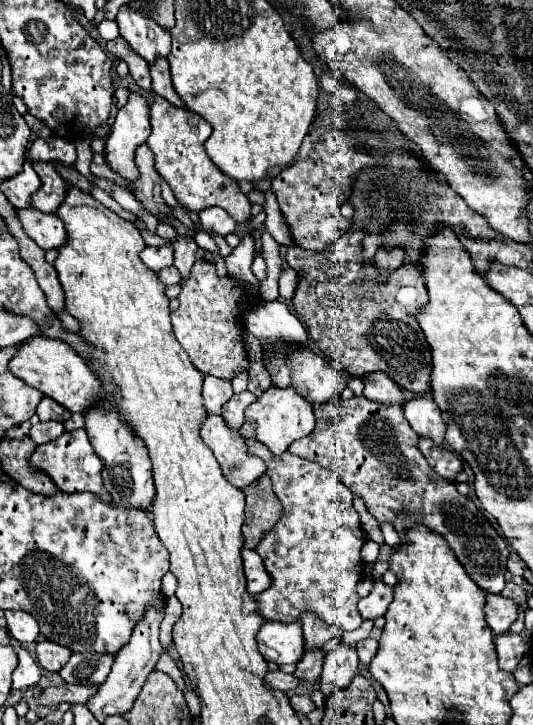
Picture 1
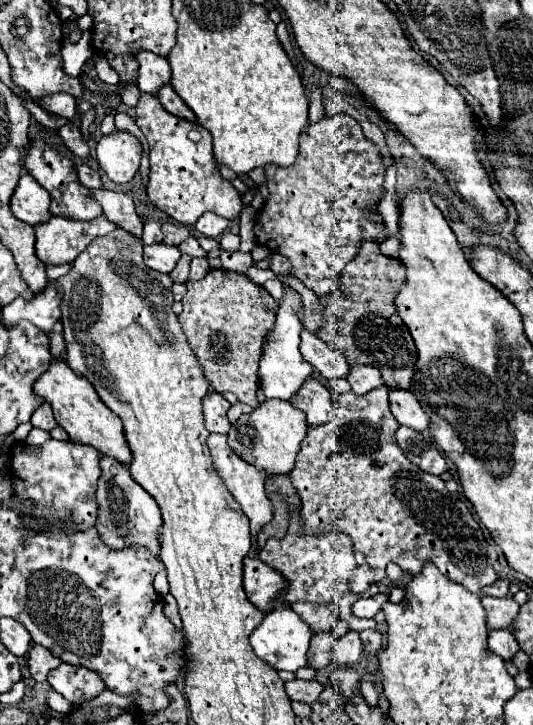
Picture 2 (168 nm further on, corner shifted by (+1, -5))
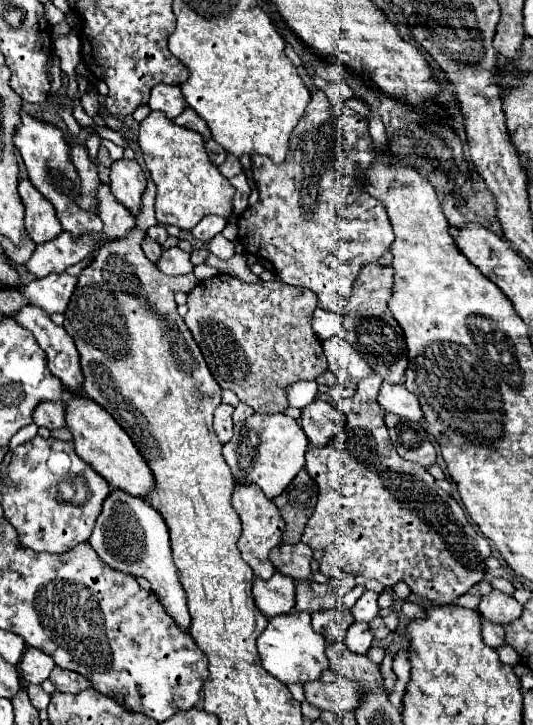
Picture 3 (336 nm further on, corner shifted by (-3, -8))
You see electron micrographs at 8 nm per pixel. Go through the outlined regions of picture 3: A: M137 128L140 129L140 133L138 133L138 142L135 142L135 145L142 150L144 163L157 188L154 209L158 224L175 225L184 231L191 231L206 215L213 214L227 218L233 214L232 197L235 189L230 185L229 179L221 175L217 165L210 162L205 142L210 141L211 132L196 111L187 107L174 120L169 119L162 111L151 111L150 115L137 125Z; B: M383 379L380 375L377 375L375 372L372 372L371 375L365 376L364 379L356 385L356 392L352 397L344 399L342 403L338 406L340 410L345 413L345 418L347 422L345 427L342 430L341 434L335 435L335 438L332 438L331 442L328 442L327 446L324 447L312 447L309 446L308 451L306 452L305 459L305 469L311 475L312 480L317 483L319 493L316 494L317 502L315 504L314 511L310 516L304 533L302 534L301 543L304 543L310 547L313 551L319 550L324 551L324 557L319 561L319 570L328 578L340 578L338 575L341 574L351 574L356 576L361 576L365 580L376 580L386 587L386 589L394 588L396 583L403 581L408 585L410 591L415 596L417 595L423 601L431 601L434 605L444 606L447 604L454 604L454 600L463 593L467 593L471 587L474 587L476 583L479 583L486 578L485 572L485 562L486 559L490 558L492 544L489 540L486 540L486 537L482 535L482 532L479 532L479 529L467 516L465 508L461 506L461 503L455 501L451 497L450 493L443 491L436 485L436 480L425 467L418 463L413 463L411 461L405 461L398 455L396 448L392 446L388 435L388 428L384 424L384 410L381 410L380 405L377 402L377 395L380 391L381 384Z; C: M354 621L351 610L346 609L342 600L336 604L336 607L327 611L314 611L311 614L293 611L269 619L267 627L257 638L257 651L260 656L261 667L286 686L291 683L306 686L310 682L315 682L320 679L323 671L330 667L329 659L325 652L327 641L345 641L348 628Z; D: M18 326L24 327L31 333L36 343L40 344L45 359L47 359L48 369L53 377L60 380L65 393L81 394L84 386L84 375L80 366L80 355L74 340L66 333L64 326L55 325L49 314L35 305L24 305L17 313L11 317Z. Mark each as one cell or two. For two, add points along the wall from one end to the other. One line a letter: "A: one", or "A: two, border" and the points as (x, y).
A: two, border (173, 120), (198, 133), (204, 142)
B: one
C: two, border (311, 614), (311, 626), (327, 640)
D: one

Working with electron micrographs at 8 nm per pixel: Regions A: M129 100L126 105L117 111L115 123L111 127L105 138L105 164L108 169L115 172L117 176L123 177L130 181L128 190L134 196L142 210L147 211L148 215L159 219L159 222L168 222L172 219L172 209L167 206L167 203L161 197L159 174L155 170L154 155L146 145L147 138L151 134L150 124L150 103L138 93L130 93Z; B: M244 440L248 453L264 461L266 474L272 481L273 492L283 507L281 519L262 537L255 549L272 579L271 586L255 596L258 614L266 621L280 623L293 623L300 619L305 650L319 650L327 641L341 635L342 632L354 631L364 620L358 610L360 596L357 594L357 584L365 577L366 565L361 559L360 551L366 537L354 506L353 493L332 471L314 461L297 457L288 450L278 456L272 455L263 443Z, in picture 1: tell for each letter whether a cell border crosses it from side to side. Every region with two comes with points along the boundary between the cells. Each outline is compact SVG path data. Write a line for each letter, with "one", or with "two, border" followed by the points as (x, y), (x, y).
A: two, border (145, 144), (142, 143), (135, 151), (134, 162), (137, 167), (138, 176), (130, 182)
B: two, border (300, 618), (306, 610), (312, 611), (328, 623), (337, 625), (342, 631)

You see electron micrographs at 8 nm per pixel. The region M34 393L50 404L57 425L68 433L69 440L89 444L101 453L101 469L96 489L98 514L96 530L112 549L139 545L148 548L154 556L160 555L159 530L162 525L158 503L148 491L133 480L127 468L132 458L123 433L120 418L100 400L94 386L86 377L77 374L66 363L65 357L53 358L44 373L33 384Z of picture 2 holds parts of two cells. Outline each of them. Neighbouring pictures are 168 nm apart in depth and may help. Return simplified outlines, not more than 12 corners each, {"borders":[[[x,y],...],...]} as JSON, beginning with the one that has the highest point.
{"borders":[[[65,357],[33,384],[69,440],[124,465],[120,418]],[[100,455],[96,530],[112,549],[160,555],[158,503]]]}

